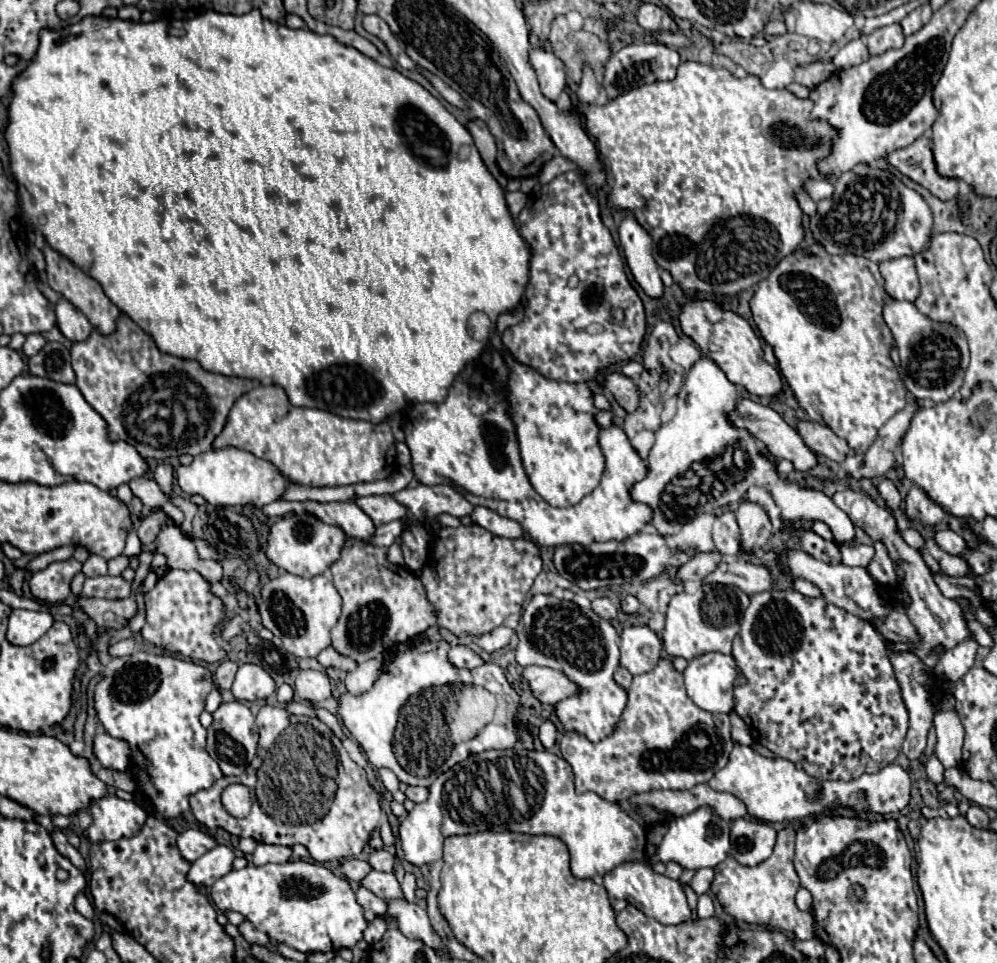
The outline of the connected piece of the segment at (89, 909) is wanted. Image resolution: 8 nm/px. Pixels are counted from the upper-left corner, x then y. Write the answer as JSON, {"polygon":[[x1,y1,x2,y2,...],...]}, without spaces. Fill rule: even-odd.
{"polygon":[[84,892,77,895,75,899,75,908,86,918,92,919,94,917,93,905,86,896]]}

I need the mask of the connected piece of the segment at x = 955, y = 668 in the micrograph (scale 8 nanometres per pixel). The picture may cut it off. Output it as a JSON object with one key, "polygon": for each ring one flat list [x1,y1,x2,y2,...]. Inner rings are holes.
{"polygon":[[971,640,971,642,962,642,955,648,946,651,934,668,935,675,957,682,973,666,977,646,979,644,975,640]]}

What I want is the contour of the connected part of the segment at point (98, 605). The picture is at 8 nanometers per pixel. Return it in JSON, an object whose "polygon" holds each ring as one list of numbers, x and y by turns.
{"polygon":[[79,596,75,602,91,620,95,620,97,626,115,628,115,630,127,626,129,618,137,612,133,596,123,600,99,600,99,598]]}

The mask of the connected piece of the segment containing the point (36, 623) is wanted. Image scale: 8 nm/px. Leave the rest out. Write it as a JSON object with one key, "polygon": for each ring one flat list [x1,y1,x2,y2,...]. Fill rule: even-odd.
{"polygon":[[13,610,9,616,7,640,13,646,31,646,37,642,53,624,49,612,31,612,31,610]]}

